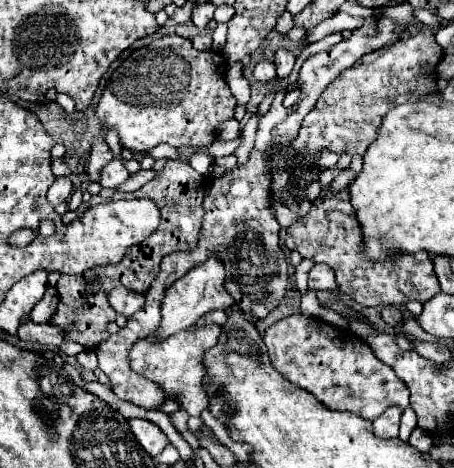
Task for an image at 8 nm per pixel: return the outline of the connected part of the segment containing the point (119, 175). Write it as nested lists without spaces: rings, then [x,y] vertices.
[[[112,159],[108,165],[104,165],[104,169],[100,173],[100,185],[102,187],[118,187],[128,177],[130,177],[130,173],[124,169],[122,161],[120,159]]]

